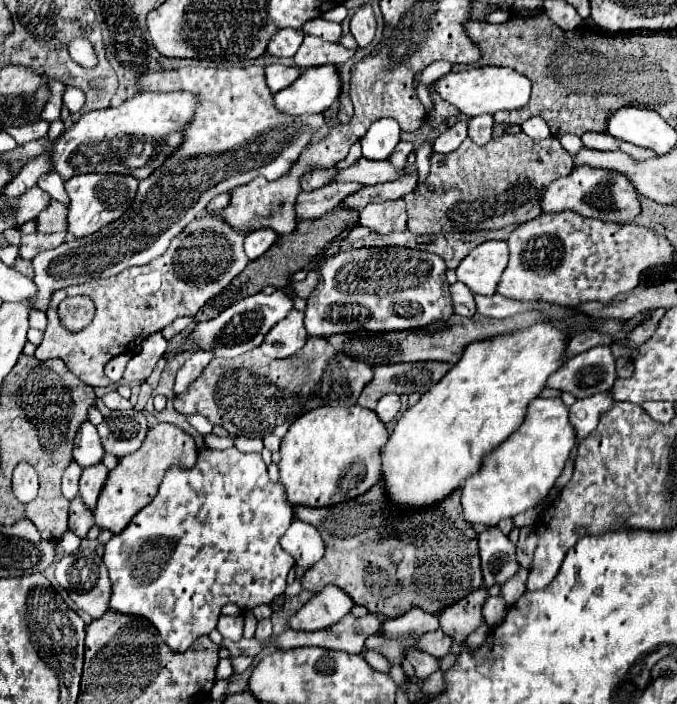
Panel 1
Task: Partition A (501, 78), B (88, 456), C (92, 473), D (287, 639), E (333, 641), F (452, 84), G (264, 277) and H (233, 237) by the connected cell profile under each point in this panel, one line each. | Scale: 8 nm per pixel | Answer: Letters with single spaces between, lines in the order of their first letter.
A F
B
C
D E
G
H

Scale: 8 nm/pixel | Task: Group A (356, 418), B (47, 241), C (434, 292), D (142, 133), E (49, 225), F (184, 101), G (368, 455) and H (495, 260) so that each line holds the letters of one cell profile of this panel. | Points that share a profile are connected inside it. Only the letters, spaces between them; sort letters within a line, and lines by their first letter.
A G
B
C
D F
E
H

